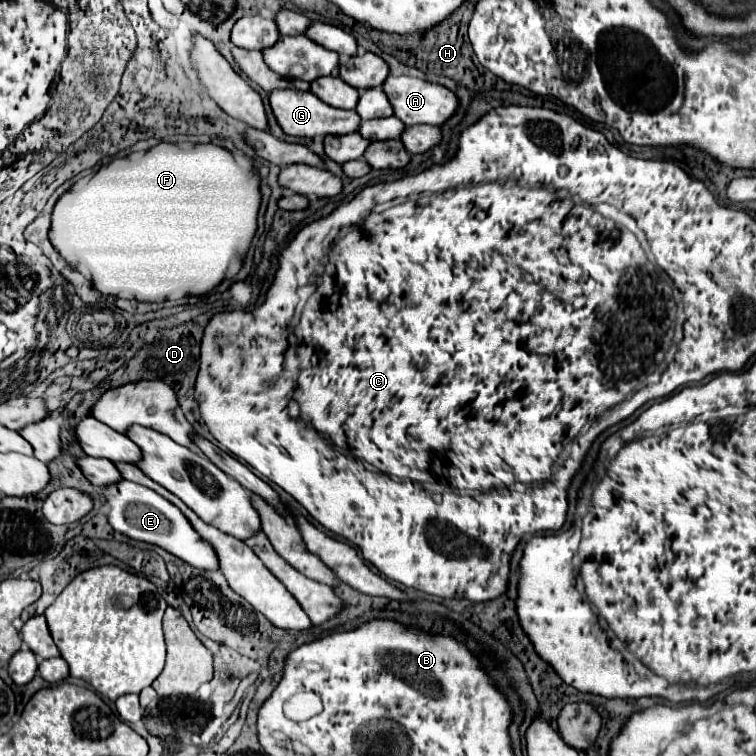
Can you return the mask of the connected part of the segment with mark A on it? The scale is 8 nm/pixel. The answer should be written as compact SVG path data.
M387 76L387 80L381 84L381 90L387 94L391 106L393 106L393 114L405 124L405 126L413 126L413 124L443 124L457 108L457 98L451 90L447 90L441 84L433 84L427 80L419 80L419 78L409 78L409 76Z

